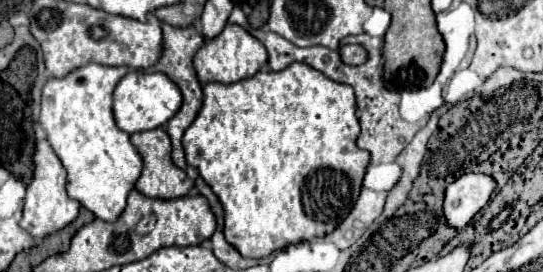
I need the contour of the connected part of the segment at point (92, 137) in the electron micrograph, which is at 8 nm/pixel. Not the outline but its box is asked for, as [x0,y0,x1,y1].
[39,63,143,221]

